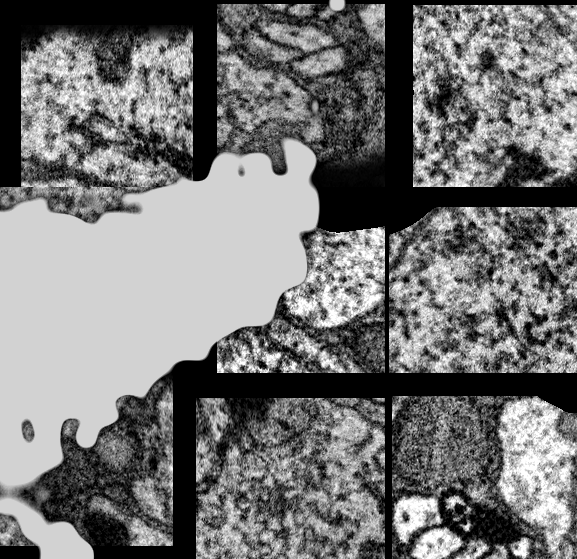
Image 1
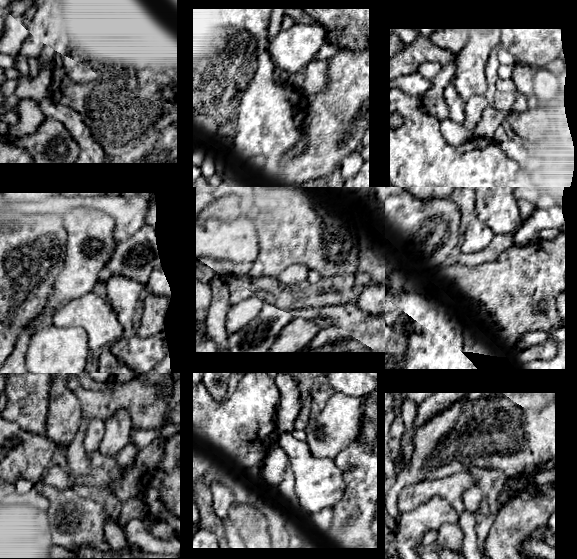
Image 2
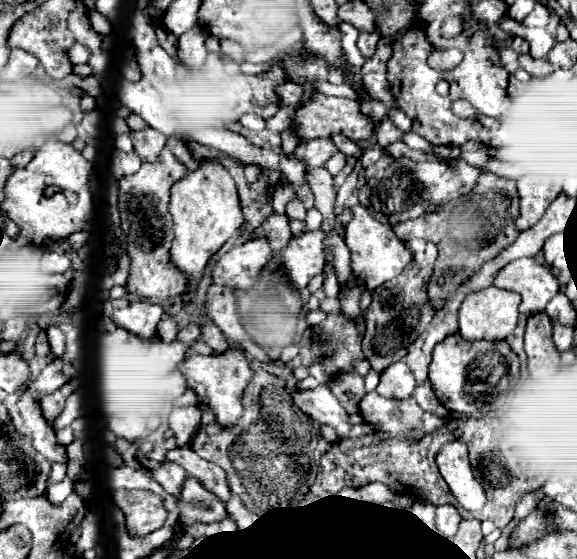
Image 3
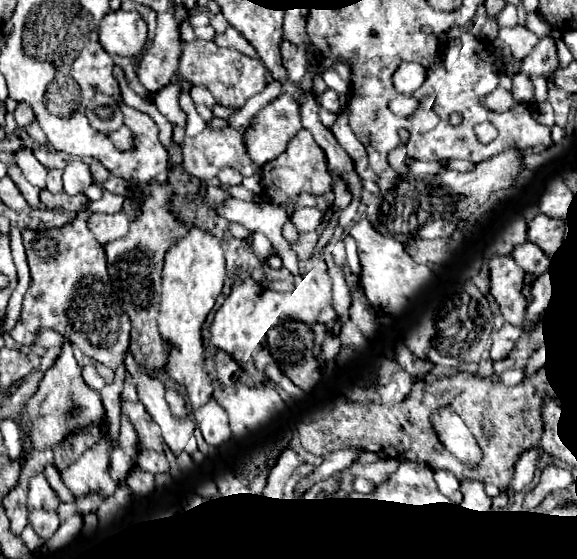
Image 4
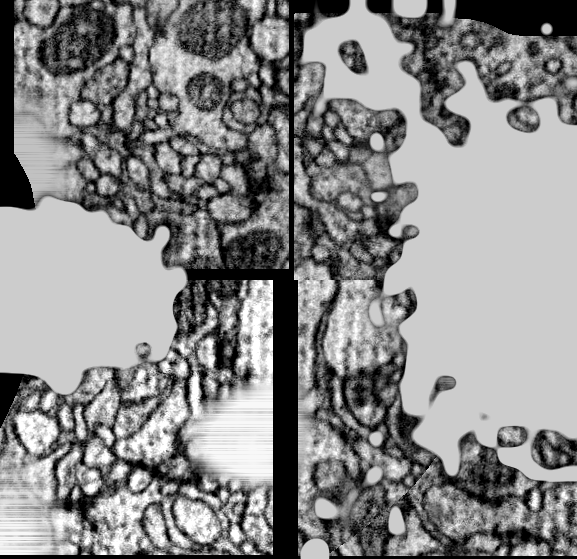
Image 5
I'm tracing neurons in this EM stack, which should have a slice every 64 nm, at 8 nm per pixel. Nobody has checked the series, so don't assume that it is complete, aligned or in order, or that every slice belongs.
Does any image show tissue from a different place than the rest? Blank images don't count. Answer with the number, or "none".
1

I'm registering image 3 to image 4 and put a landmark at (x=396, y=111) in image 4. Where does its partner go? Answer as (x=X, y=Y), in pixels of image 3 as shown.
(x=436, y=60)

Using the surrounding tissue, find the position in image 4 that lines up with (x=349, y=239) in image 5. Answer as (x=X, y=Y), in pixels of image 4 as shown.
(x=233, y=214)

